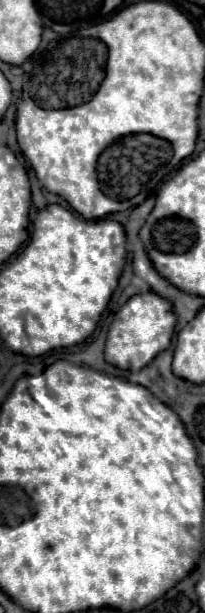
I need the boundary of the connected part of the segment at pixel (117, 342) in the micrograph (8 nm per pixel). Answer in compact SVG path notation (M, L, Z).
M155 292L137 294L127 300L127 304L115 314L107 342L105 342L105 360L117 368L139 372L143 366L147 366L159 352L163 352L171 344L171 336L175 330L175 314L171 304L157 296Z

